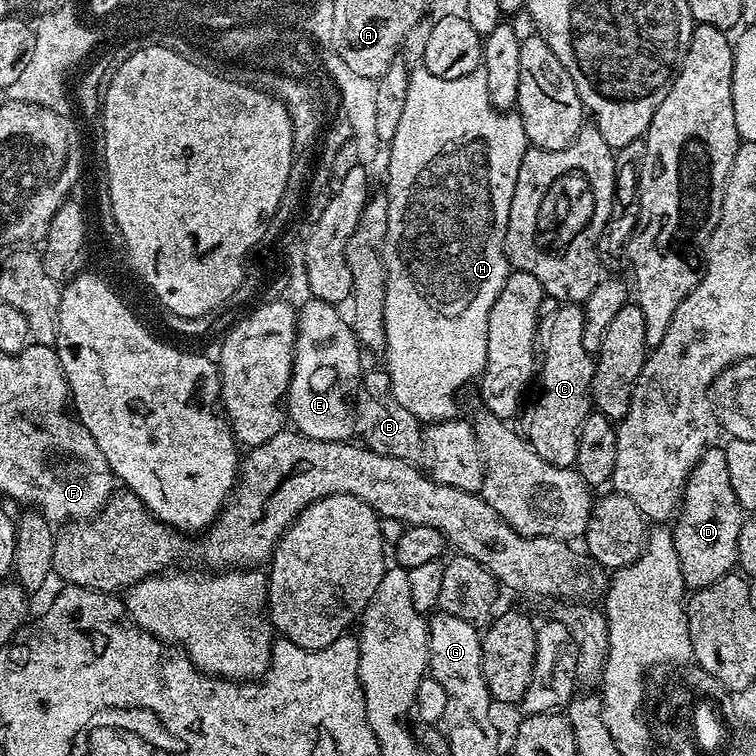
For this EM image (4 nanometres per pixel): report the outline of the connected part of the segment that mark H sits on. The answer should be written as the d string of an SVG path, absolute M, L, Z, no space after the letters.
M416 66L409 71L406 107L402 109L402 118L398 121L398 134L394 134L388 152L388 185L386 191L390 202L390 222L386 226L384 243L384 261L386 262L387 284L386 305L383 311L386 326L384 370L391 380L391 392L396 402L401 403L417 420L429 424L453 419L456 415L456 394L473 378L477 379L484 371L486 360L486 338L489 326L490 310L510 271L508 255L504 249L506 226L510 218L510 202L514 198L514 186L518 182L518 166L529 150L526 130L515 111L497 112L490 102L486 90L486 74L483 67L474 69L462 78L447 80L430 74L423 66Z

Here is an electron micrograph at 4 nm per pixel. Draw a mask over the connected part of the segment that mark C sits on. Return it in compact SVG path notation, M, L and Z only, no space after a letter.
M561 303L553 312L545 311L538 329L538 352L542 363L538 368L540 397L522 412L522 435L529 446L555 468L570 468L576 463L578 434L582 422L593 411L592 379L594 378L593 353L582 346L584 309L578 304Z

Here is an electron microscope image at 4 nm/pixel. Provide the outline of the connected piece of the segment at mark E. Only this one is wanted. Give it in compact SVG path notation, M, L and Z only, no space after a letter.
M308 298L304 305L299 305L296 317L296 349L288 383L286 416L295 431L315 440L351 441L358 432L354 397L362 380L362 349L351 323L340 317L340 311L335 304Z

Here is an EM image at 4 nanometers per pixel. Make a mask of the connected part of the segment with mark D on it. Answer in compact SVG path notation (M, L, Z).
M708 447L688 475L683 488L682 511L675 517L676 525L673 523L670 528L686 589L710 586L737 567L738 530L742 530L745 515L730 486L723 447Z

